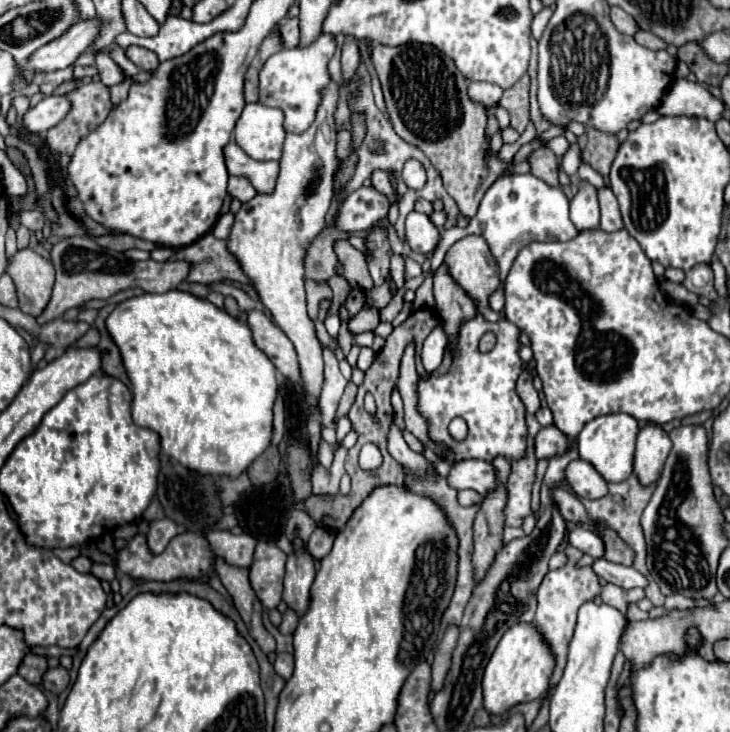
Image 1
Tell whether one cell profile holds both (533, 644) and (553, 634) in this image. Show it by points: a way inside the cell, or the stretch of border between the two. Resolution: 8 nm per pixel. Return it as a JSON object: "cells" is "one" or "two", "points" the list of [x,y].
{"cells":"two","points":[[533,623],[539,635],[546,641],[547,647],[550,647],[551,655],[554,655],[555,660],[549,686],[543,699]]}

